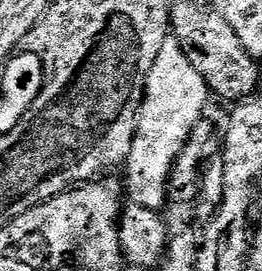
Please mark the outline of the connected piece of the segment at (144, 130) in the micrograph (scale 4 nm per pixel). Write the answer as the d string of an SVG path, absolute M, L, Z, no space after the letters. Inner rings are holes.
M168 38L164 42L164 46L160 46L160 54L156 54L156 62L152 62L152 70L146 76L146 87L142 94L142 103L138 105L138 125L136 126L136 134L132 142L132 150L128 154L124 165L126 171L126 184L124 180L124 192L128 197L129 203L140 206L141 208L153 208L155 210L161 209L166 202L166 183L170 177L172 166L176 162L176 158L180 154L180 150L186 145L186 139L190 137L190 131L203 119L202 111L206 108L206 96L208 97L208 89L204 78L200 78L200 74L196 74L196 68L188 62L188 58L184 54L182 48L173 38Z

